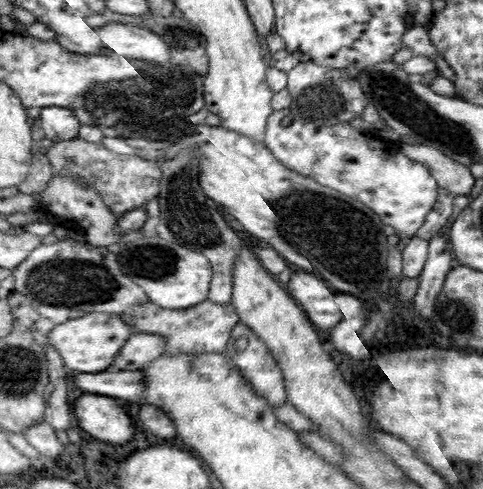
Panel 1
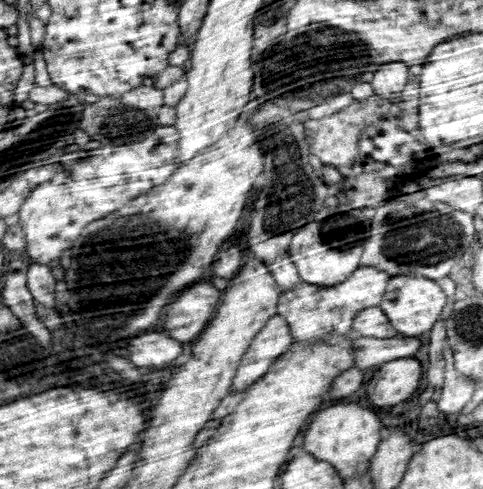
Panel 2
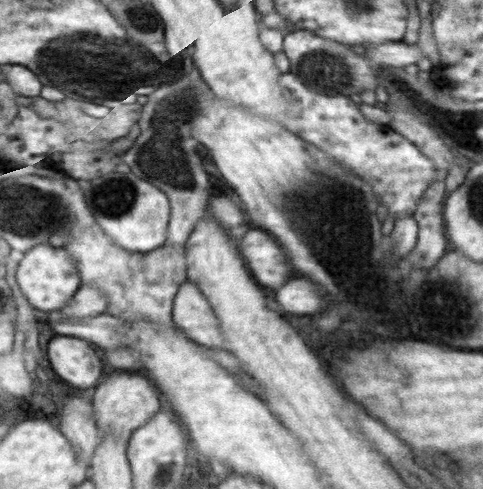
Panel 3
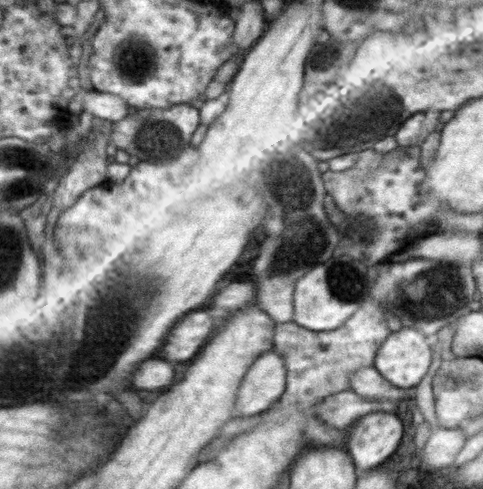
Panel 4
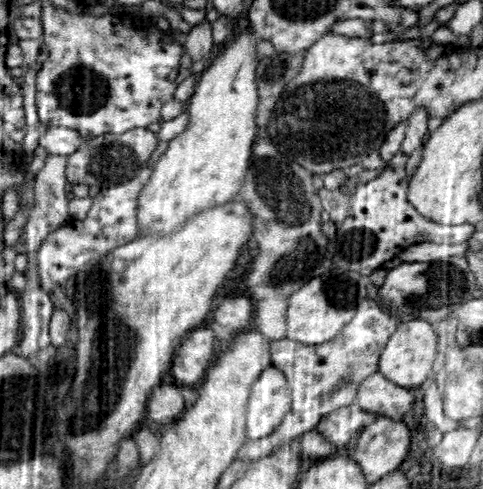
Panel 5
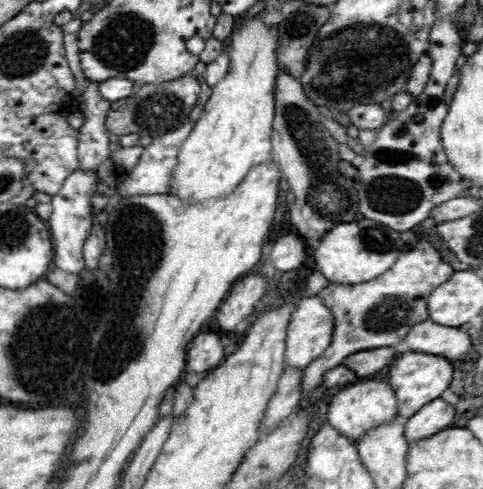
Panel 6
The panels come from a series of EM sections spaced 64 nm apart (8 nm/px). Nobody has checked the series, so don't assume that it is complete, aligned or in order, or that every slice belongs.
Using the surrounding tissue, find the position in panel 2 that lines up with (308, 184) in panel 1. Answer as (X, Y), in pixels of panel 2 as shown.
(140, 204)

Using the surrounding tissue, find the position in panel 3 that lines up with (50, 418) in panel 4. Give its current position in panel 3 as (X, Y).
(412, 360)

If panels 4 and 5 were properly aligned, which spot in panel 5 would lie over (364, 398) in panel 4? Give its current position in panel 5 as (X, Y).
(368, 407)

